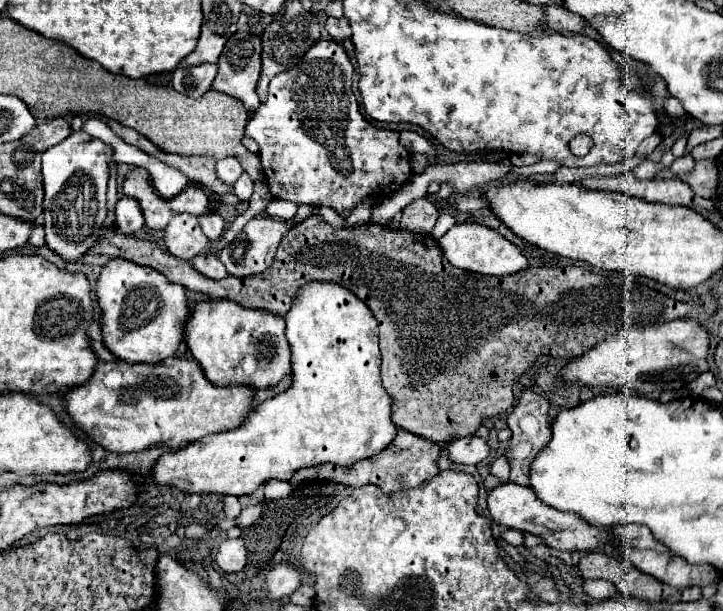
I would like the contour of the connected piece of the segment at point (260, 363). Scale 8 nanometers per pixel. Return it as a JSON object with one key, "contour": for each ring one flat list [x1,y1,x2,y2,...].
{"contour":[[209,300,197,304,197,308,191,312,189,322,185,326,185,342,195,356,195,360,201,364,205,376,215,386,233,386,243,384,253,390,267,390,277,386,285,376,291,376,291,346,285,338,285,320,283,316,275,316,267,310,253,310,243,308,241,304,233,300]]}

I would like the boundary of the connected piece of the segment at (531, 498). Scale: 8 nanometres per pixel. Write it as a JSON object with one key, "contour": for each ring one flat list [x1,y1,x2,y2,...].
{"contour":[[505,482,497,488,493,488,487,496,487,506,489,506,489,514,491,518,507,528,515,528,521,530,525,534,539,534,541,538,545,538,545,544,557,550,565,550,565,552,573,552,573,550,595,550,597,546,611,542,609,530,605,528,595,528,589,526,587,522,581,522,579,516,575,514,563,514,559,510,553,510,551,506,543,504,529,486,519,486,519,484,511,484]]}

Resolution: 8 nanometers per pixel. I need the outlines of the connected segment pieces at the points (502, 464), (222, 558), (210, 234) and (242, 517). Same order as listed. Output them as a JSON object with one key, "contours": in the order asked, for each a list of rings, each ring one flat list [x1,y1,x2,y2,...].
{"contours":[[[499,456,495,462,493,462,493,466,491,466,491,474,495,474,501,482,505,482,507,478,509,478,509,470,511,470,511,466,509,466,509,458,507,456]],[[241,538,223,540,219,544,215,562,223,572,239,572,239,570,243,570,245,564,247,564,247,550,243,546,243,540]],[[207,212,207,214,199,216,199,224,201,224,203,232,207,234,207,238,213,238,213,240,217,240,225,230,225,222,217,212]],[[257,504,257,506,249,506,249,508,243,508,243,512,235,518,235,526,237,528,245,528,245,526,251,526,251,524,255,524,255,520,259,518,263,514,263,506,261,504]]]}

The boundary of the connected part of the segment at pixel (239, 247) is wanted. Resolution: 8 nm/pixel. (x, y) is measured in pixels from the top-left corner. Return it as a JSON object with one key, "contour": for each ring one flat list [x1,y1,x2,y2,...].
{"contour":[[265,214,259,216,259,218,253,218,253,220,249,220,245,224,241,234,219,252,219,260,225,264,225,268,227,268,227,272,231,276,245,278,245,276,251,276,251,274,259,274,259,272,263,272,273,262,273,256,277,252,277,246,279,246,281,238,291,228,293,228,291,222,277,220,277,218,271,218,271,216,265,216]]}

